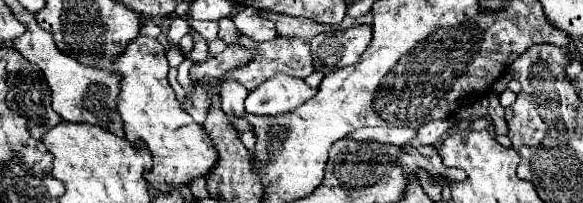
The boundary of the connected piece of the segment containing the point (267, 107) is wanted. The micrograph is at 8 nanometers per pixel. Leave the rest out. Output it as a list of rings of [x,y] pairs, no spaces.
[[[274,74],[264,80],[246,98],[246,112],[258,116],[278,116],[292,112],[300,104],[316,96],[316,88],[310,88],[302,78],[292,78],[286,74]]]

